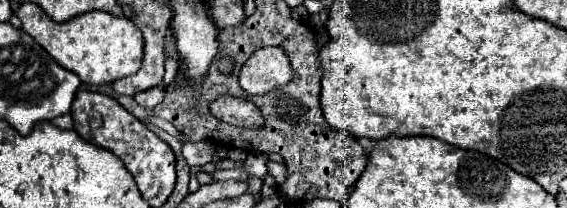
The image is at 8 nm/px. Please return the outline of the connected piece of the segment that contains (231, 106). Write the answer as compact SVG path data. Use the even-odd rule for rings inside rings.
M220 96L210 104L210 114L222 122L242 126L242 128L262 128L264 118L256 104L248 98L236 98L236 96Z

